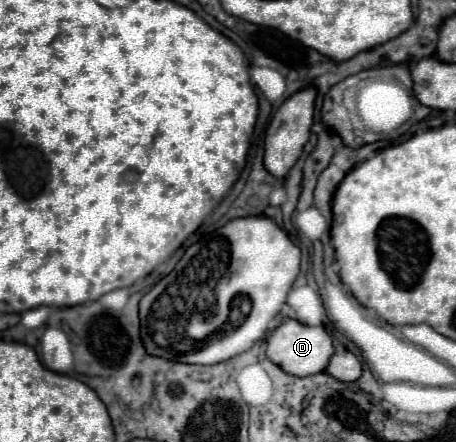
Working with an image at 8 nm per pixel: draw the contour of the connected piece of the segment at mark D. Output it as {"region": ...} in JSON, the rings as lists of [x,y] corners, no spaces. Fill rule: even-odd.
{"region":[[[287,319],[275,331],[267,335],[267,357],[275,365],[279,365],[283,371],[297,375],[297,377],[325,371],[331,355],[333,355],[333,341],[321,325],[311,327],[311,325],[299,323],[297,319]]]}

